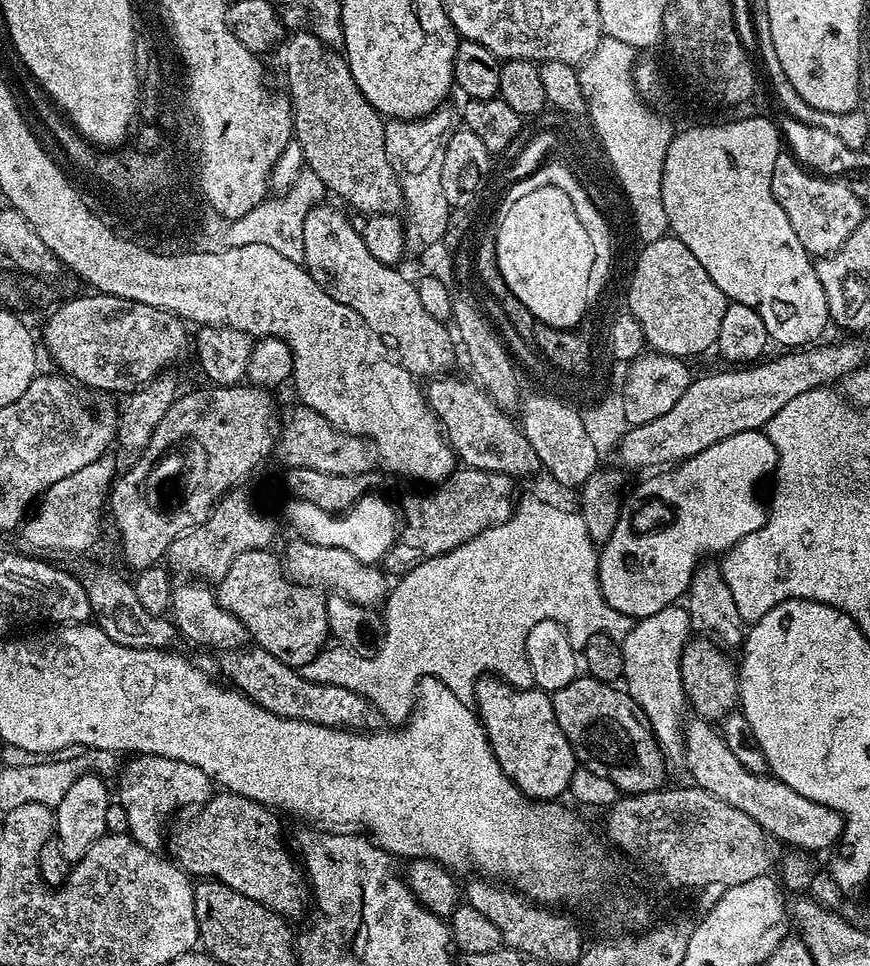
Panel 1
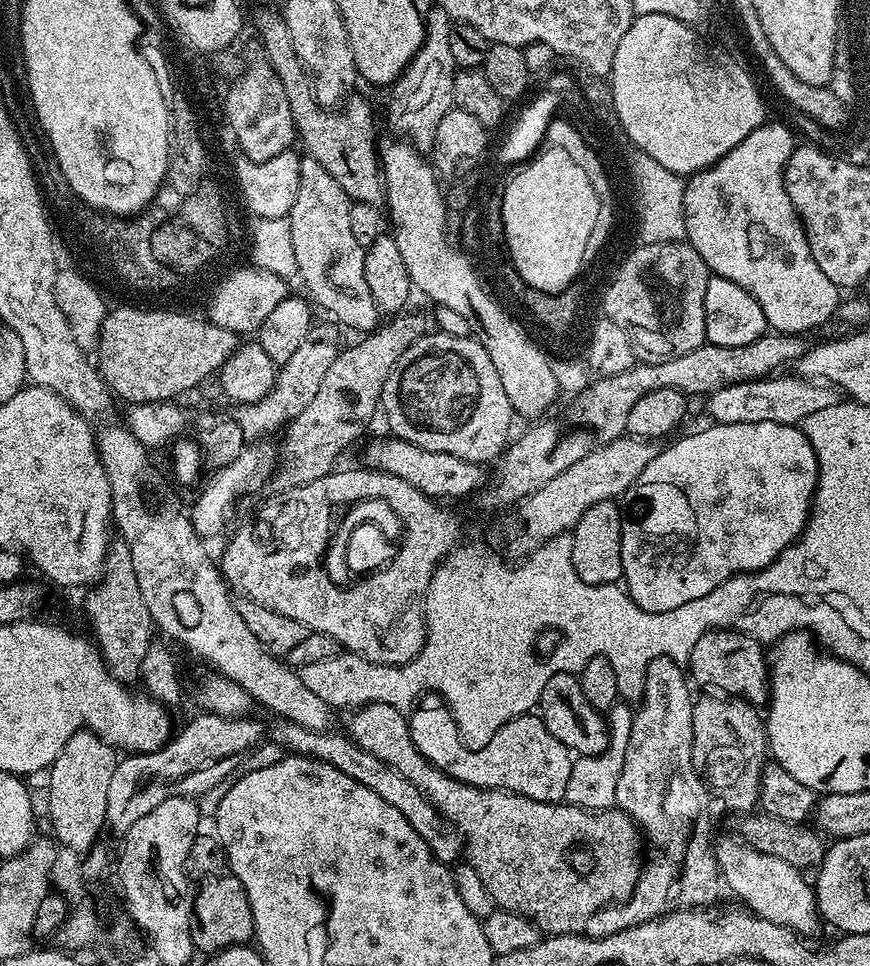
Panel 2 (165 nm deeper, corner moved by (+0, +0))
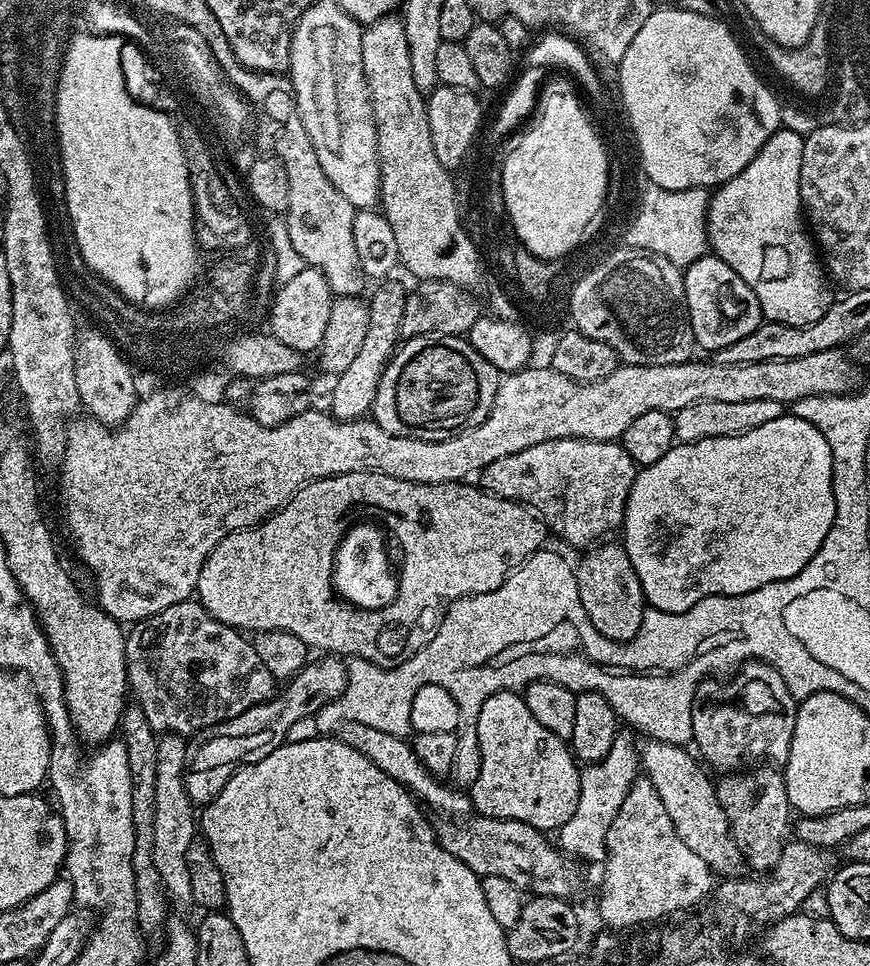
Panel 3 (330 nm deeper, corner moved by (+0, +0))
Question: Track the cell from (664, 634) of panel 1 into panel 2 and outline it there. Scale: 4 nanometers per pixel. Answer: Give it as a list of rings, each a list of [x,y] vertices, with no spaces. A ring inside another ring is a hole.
[[[668,656],[654,658],[646,670],[644,679],[644,695],[638,701],[632,718],[630,742],[626,746],[626,758],[622,766],[622,774],[618,774],[618,794],[615,807],[625,812],[636,821],[643,839],[652,843],[656,857],[643,865],[640,881],[634,886],[630,898],[618,904],[598,910],[586,921],[583,935],[594,938],[606,938],[610,934],[618,934],[623,928],[633,928],[654,920],[658,916],[666,916],[670,912],[707,908],[715,905],[715,900],[722,892],[722,877],[716,861],[714,836],[711,836],[712,824],[708,821],[708,785],[697,772],[692,761],[694,746],[694,718],[692,706],[694,692],[688,689],[689,677],[685,669]]]

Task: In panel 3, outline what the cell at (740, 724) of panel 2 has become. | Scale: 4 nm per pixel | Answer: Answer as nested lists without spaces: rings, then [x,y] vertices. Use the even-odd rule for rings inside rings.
[[[756,766],[751,770],[721,775],[719,779],[715,781],[716,797],[726,814],[728,829],[732,831],[745,865],[749,869],[753,868],[756,874],[771,873],[784,853],[784,835],[790,832],[790,805],[783,771],[776,766]]]

